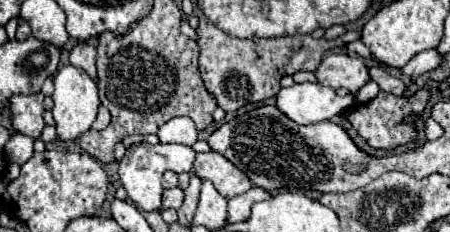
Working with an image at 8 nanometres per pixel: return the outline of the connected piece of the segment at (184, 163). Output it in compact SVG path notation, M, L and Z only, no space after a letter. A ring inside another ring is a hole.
M136 144L130 146L120 160L120 182L128 194L128 198L142 210L160 210L160 198L162 198L162 176L166 170L174 170L176 174L180 172L190 172L194 164L196 152L188 146L182 144Z

